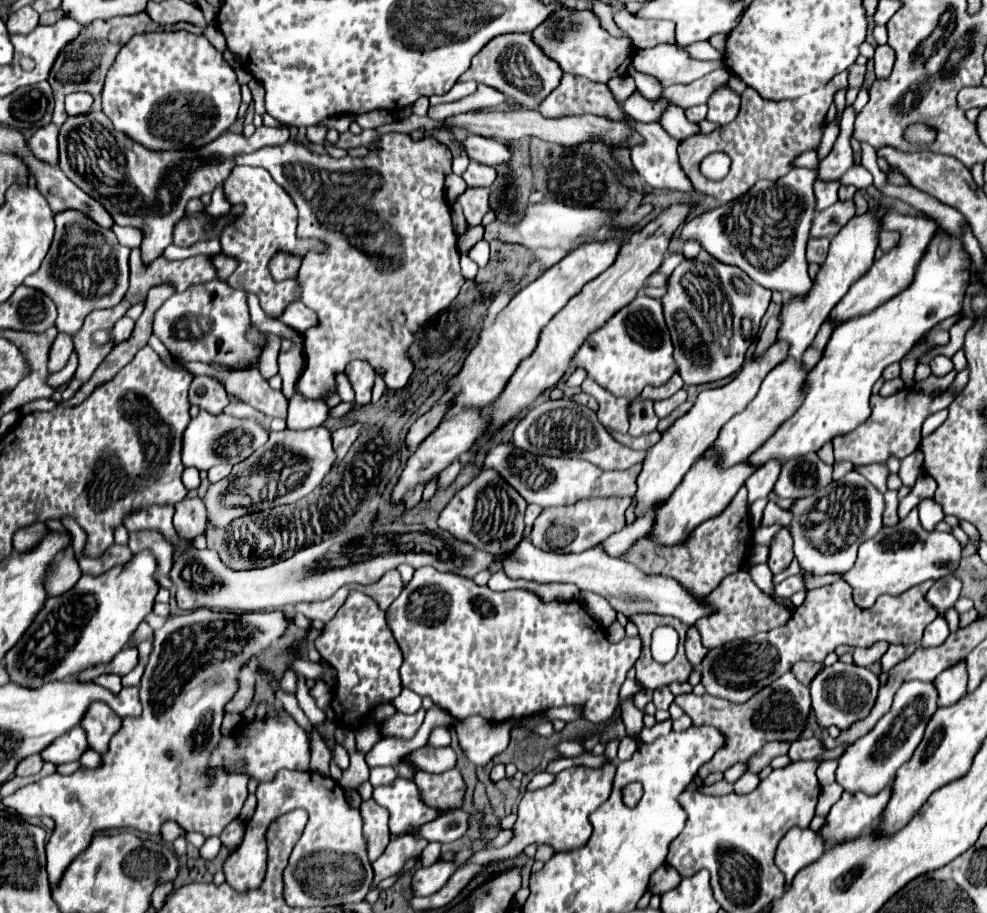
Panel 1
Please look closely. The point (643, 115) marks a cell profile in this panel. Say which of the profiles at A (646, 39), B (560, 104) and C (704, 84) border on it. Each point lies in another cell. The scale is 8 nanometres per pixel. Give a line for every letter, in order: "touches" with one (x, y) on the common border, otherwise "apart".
A: apart
B: touches (625, 112)
C: touches (667, 98)

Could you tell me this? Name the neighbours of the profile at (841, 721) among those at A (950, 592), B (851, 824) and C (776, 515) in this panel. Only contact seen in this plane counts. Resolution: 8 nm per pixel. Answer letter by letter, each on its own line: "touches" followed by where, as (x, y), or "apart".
A: apart
B: apart
C: apart

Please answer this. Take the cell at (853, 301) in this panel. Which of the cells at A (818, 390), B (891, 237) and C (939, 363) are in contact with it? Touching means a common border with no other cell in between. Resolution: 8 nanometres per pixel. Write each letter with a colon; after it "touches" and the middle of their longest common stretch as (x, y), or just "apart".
A: touches (896, 294)
B: touches (896, 242)
C: apart

